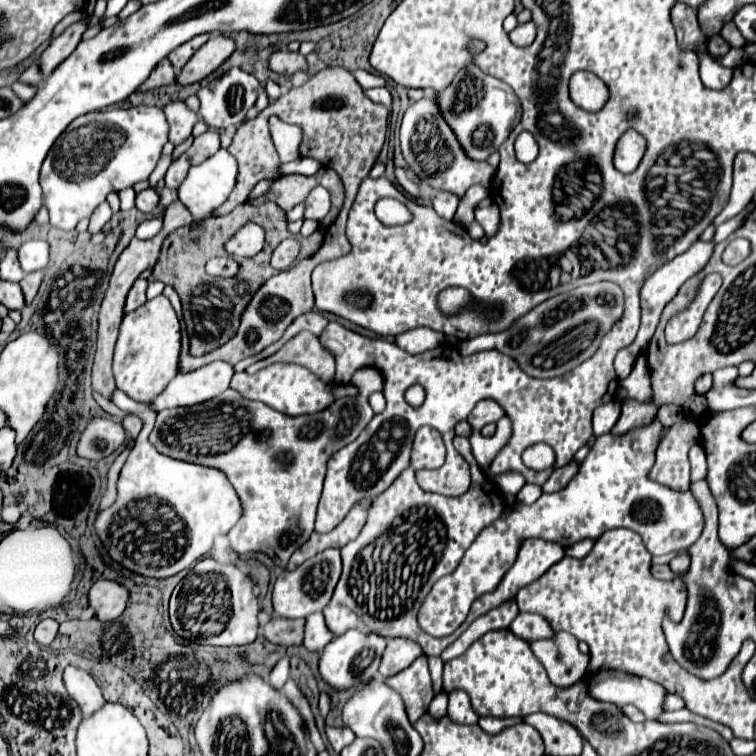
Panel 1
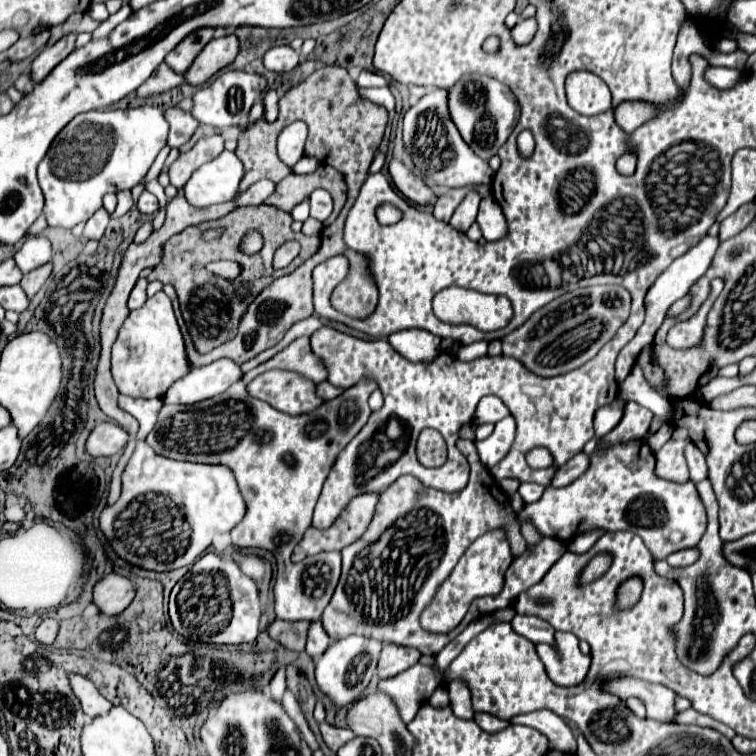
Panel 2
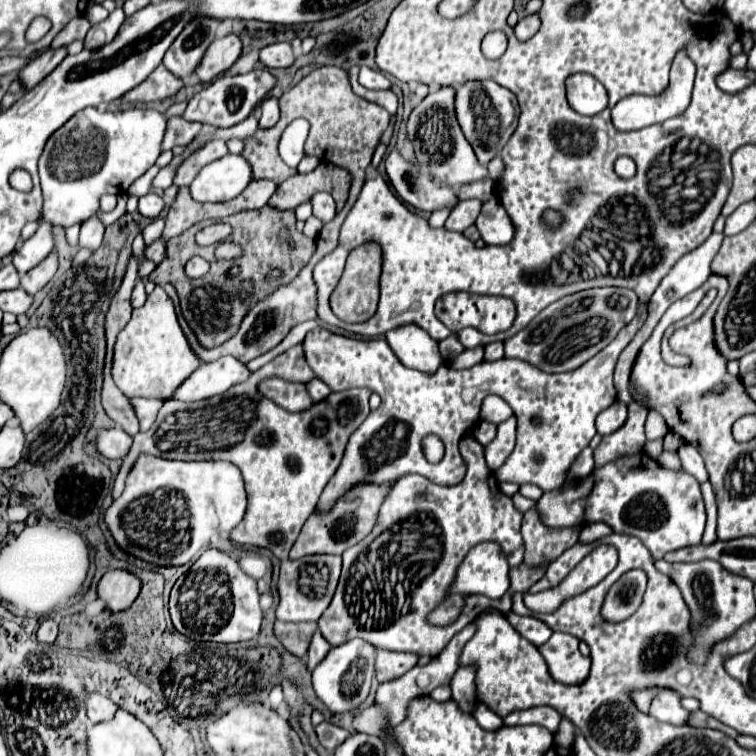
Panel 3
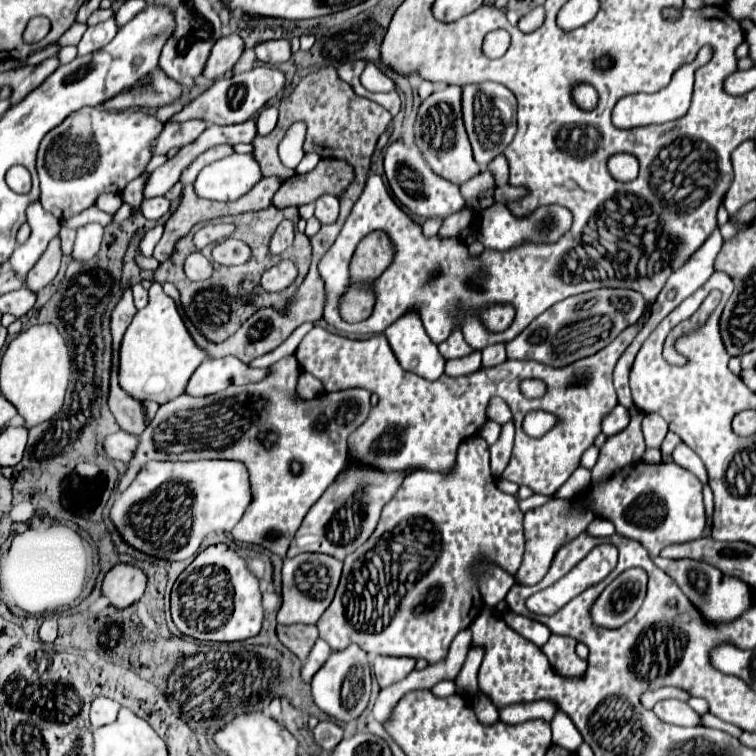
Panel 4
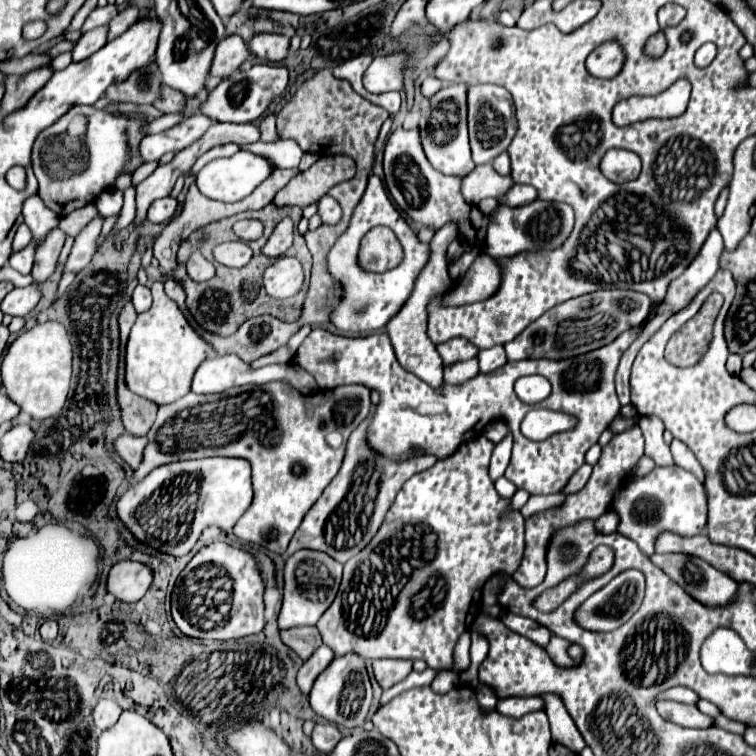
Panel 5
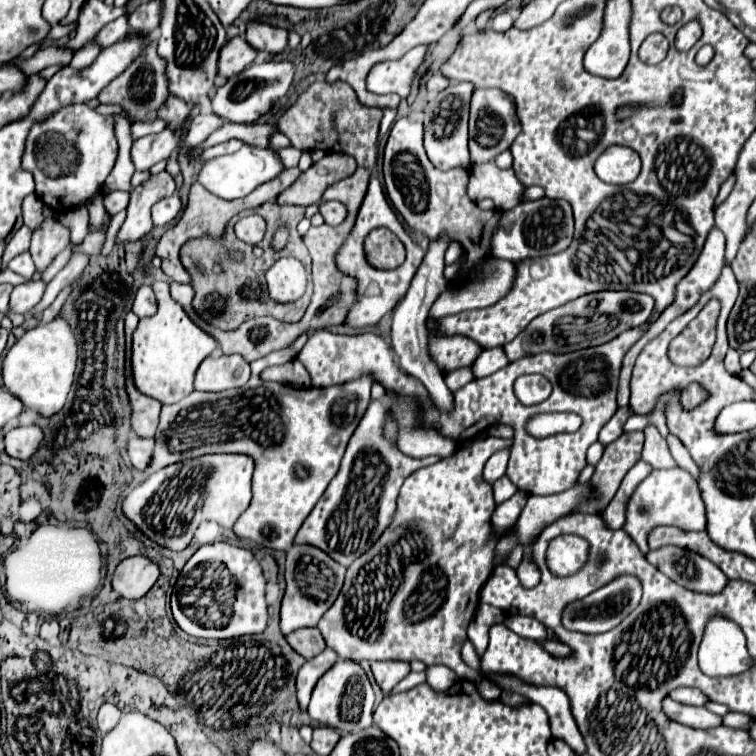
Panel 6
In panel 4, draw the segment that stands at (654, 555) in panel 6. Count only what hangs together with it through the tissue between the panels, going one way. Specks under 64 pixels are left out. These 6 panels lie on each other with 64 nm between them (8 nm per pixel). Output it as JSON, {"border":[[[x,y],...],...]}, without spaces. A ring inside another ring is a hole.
{"border":[[[658,556],[658,558],[654,558],[654,564],[660,566],[670,578],[674,578],[674,582],[680,586],[680,590],[692,600],[692,604],[696,604],[696,608],[700,608],[700,612],[710,622],[732,620],[732,618],[740,616],[740,612],[744,612],[748,608],[748,604],[752,604],[752,590],[748,584],[744,584],[738,578],[722,574],[718,568],[714,568],[708,562],[696,562],[690,558],[668,560],[668,558]]]}

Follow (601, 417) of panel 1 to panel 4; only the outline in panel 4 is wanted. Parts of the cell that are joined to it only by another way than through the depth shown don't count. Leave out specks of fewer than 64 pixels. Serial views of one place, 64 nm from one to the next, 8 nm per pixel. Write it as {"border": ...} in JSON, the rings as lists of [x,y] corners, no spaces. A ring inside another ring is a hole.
{"border":[[[618,404],[618,406],[604,418],[604,422],[602,422],[602,432],[604,432],[606,436],[618,434],[618,432],[622,432],[622,430],[628,426],[628,422],[630,422],[628,410]]]}

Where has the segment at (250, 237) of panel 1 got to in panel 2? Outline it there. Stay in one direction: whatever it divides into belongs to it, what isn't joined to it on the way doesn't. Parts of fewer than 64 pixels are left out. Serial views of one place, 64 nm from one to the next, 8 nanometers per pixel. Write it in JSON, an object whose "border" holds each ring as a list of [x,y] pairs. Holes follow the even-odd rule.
{"border":[[[250,231],[246,234],[246,238],[242,240],[240,250],[245,254],[254,254],[259,252],[263,246],[263,238],[259,232]]]}

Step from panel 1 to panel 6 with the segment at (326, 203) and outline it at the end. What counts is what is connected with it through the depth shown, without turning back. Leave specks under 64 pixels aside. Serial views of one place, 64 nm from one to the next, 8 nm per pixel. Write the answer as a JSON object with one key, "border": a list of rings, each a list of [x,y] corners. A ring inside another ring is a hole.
{"border":[[[332,200],[332,202],[324,202],[324,204],[320,206],[320,214],[324,216],[324,222],[326,222],[326,224],[338,226],[338,224],[342,224],[342,222],[346,220],[348,210],[346,210],[346,206],[344,206],[342,202]]]}

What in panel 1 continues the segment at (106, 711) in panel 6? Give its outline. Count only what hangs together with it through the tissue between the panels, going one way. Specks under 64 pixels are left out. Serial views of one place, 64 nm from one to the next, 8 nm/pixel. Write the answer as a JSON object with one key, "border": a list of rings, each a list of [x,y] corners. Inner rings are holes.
{"border":[[[68,666],[64,670],[64,684],[66,684],[70,696],[80,704],[80,710],[84,716],[92,716],[98,708],[102,708],[106,704],[94,678],[80,668]]]}

